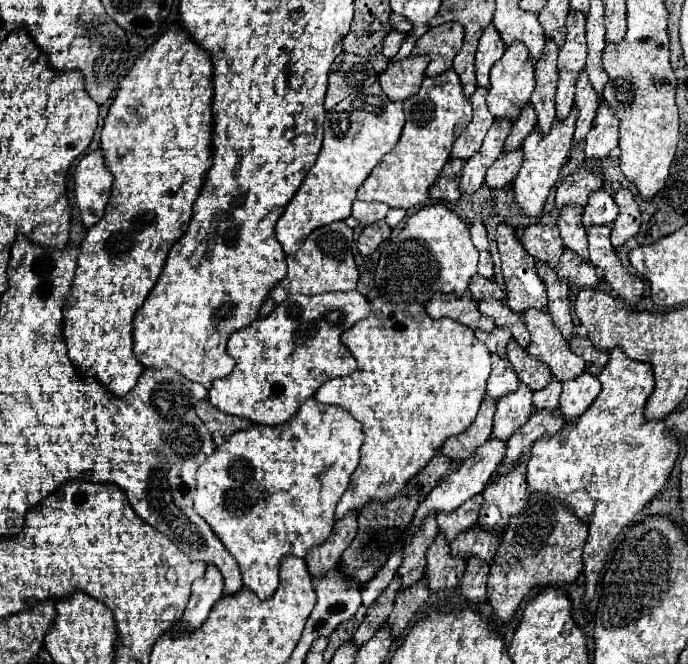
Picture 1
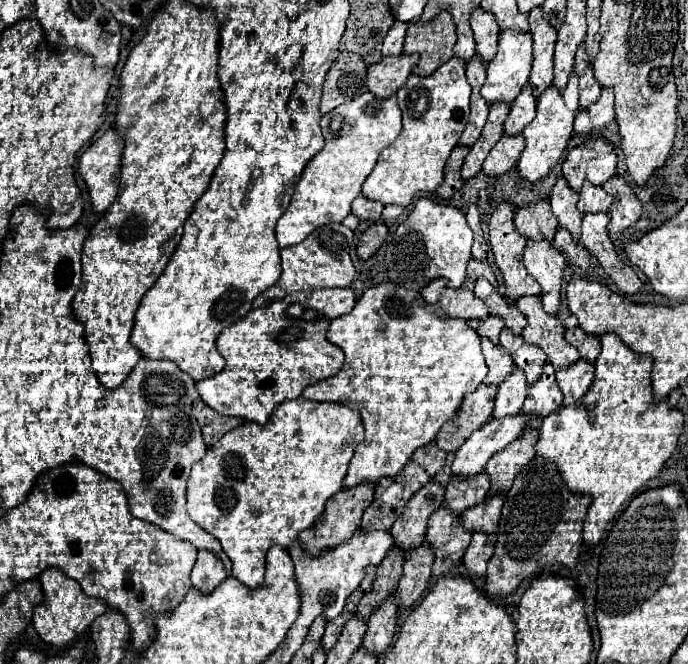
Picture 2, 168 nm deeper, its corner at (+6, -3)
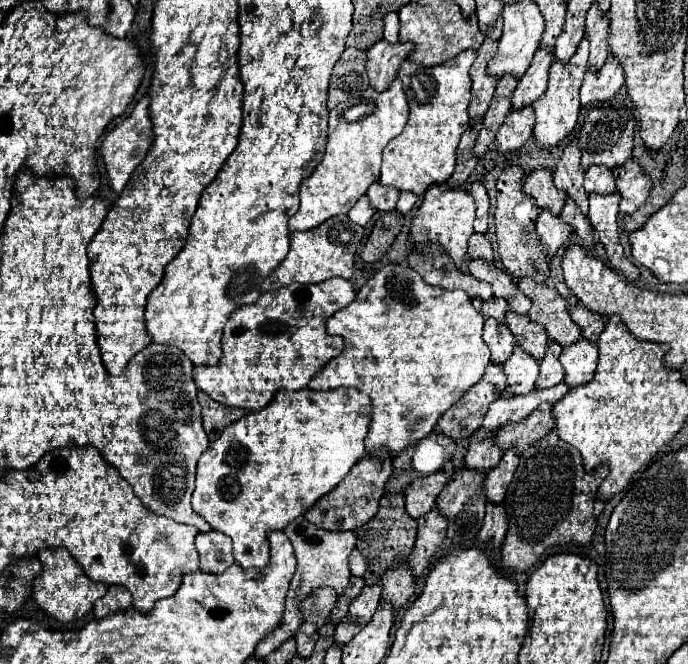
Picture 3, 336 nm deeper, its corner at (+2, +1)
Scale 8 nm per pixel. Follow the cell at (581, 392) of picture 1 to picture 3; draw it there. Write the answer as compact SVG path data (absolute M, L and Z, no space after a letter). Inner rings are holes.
M580 338L578 342L574 342L562 350L560 362L566 370L564 382L570 388L586 384L594 378L594 370L598 364L598 346L588 342L586 338Z

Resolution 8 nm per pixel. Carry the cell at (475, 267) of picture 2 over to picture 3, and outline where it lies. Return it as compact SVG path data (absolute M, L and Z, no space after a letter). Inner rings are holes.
M472 234L470 244L468 244L468 256L470 258L484 258L488 262L494 262L490 240L486 236L482 236L482 234Z

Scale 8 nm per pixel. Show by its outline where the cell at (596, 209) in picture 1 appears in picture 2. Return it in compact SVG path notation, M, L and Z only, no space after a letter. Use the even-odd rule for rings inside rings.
M590 182L582 184L580 190L580 200L578 200L578 210L582 214L598 214L598 212L608 212L612 204L612 196L608 196L602 186L592 186Z

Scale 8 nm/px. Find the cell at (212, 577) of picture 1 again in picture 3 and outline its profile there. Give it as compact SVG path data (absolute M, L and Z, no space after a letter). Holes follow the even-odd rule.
M200 532L196 536L196 548L200 552L200 568L204 572L220 574L234 564L232 540L222 532Z

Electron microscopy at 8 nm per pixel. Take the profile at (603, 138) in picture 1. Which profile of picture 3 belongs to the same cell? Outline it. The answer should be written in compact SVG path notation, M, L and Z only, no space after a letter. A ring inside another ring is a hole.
M610 54L608 62L600 70L586 72L580 90L580 100L584 106L610 100L620 90L622 84L624 84L624 70L620 62L616 62L616 58L612 58Z

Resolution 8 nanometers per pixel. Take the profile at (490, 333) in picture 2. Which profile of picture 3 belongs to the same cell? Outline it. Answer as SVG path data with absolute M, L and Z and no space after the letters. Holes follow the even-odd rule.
M494 296L492 300L488 300L488 302L476 298L476 308L478 308L484 316L492 316L492 318L496 318L498 322L504 322L504 314L506 314L506 310L508 310L508 304L506 304L502 298L496 298L496 296Z

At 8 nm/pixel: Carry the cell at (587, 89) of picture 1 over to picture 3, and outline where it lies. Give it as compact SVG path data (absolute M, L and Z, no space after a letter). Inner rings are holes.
M596 2L590 6L586 14L586 36L590 40L590 66L600 70L608 58L608 26L610 20L600 14Z

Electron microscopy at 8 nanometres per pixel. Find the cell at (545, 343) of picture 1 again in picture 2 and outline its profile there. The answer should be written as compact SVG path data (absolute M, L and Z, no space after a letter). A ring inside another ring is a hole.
M522 296L516 306L528 320L522 330L524 342L542 346L554 370L566 370L566 366L572 366L580 358L578 350L564 340L564 326L560 320L544 312L538 296Z

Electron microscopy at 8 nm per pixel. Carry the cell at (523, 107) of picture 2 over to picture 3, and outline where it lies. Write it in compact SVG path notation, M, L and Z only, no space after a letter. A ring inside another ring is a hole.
M540 46L536 50L536 54L532 58L532 64L526 70L524 78L518 80L518 86L516 86L514 94L512 94L512 108L520 110L520 108L532 104L538 96L544 94L552 62L554 62L554 52L544 50L544 46Z

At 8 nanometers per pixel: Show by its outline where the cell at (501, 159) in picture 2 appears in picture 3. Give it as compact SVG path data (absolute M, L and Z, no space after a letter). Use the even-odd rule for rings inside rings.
M524 106L524 110L512 110L496 134L496 142L498 142L496 148L502 154L520 148L530 138L532 126L534 126L532 106Z

